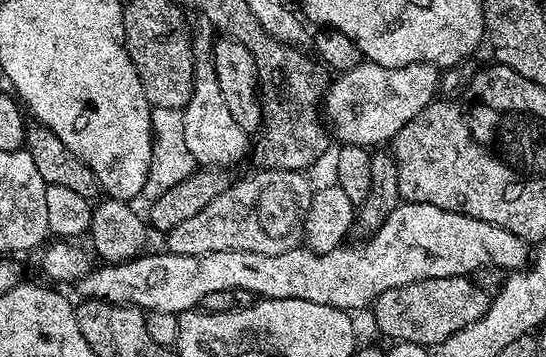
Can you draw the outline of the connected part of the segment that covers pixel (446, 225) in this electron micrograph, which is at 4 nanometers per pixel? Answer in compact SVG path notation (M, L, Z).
M403 202L394 212L386 218L381 224L381 228L377 228L377 232L371 235L366 240L355 240L350 244L344 244L333 252L325 252L324 254L315 254L306 248L296 248L293 250L286 250L280 254L262 254L261 252L209 252L201 256L181 256L180 254L172 254L170 252L162 252L163 254L150 254L144 253L138 258L131 259L130 262L121 262L118 264L99 264L91 268L83 278L77 282L77 287L84 299L88 298L103 298L107 302L120 302L123 306L137 306L144 312L152 310L160 310L161 312L169 312L170 314L183 314L187 310L196 309L203 301L205 296L209 296L209 292L221 292L222 290L247 290L253 296L258 296L260 299L265 298L296 298L297 300L313 300L313 304L329 304L336 306L339 310L346 310L348 312L356 312L362 306L370 307L375 299L379 297L381 292L385 292L389 288L397 288L405 284L413 284L420 282L426 278L458 278L460 276L474 275L477 268L482 266L496 266L501 268L504 272L514 272L522 270L528 265L529 262L529 243L521 236L517 236L513 232L509 232L505 228L501 228L495 222L486 222L485 220L477 220L470 218L464 214L457 212L449 212L437 208L433 204L421 204L420 202Z

